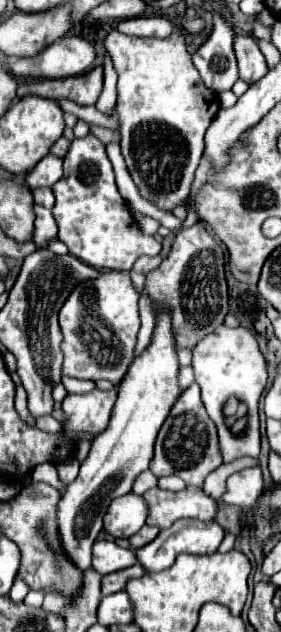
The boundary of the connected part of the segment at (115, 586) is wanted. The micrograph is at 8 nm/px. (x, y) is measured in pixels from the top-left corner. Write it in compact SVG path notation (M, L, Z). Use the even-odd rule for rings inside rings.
M136 563L136 565L128 567L128 569L122 569L122 571L104 575L104 577L102 577L102 595L112 595L112 593L118 593L118 591L124 591L128 579L142 577L144 573L146 573L144 567Z

